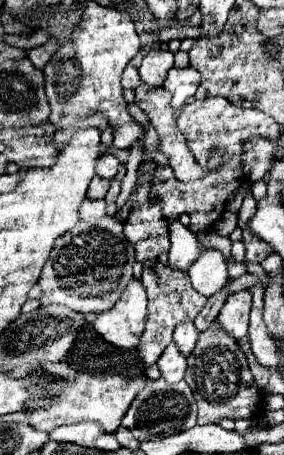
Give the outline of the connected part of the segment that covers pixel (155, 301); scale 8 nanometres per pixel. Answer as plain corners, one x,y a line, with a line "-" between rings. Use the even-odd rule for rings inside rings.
157,264
155,270
145,266
141,282
143,282
143,288
147,290
147,298
149,298
149,316
147,316
147,326
145,326
145,332
143,332
141,342
137,346
137,352
141,354
141,358
145,362
145,368
149,368
159,360
163,350
169,346
175,326
183,320
193,320
201,312
207,298
201,296
189,284
189,274
187,272
163,268
161,264

